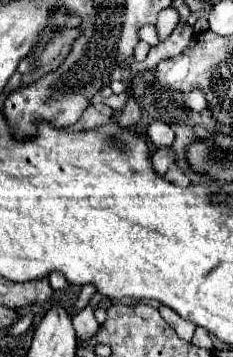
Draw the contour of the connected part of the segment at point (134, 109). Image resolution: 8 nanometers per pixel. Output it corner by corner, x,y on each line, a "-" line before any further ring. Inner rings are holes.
131,97
129,103
127,103
127,107
121,111
121,117
119,117
117,123
119,123
121,127
133,127
133,125
139,121
139,117
141,117
139,103
135,101
135,97

